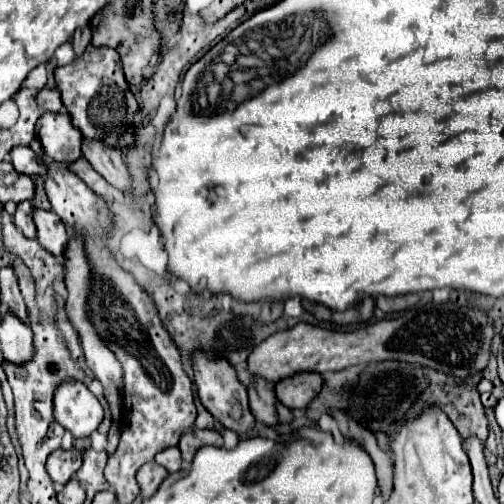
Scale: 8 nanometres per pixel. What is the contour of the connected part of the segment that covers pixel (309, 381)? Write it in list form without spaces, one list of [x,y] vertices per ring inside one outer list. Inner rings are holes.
[[[296,373],[276,383],[276,395],[288,409],[304,409],[312,397],[322,389],[322,377],[318,373]]]

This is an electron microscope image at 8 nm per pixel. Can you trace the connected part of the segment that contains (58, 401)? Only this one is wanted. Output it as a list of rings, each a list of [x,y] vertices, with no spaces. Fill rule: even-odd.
[[[68,379],[56,387],[54,417],[74,437],[88,437],[100,425],[104,409],[82,381]]]

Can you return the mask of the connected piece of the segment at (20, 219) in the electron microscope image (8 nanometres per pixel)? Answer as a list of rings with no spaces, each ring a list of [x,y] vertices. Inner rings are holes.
[[[22,201],[18,203],[18,209],[14,213],[14,223],[16,227],[30,239],[36,239],[36,225],[32,221],[32,213],[34,213],[34,207],[30,201]]]

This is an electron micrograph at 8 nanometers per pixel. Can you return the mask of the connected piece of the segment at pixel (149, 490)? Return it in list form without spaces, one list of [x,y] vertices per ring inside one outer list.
[[[154,461],[142,465],[140,471],[138,471],[138,475],[136,475],[138,485],[142,489],[142,495],[144,497],[152,497],[156,493],[156,489],[160,487],[160,483],[164,481],[166,475],[168,475],[168,471],[162,465],[156,465]]]

